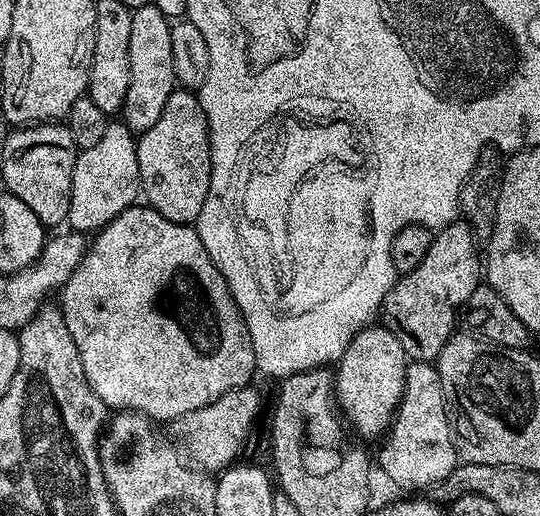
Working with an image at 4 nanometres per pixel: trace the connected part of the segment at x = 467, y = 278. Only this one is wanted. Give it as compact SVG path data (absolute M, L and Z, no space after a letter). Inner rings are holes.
M448 223L434 234L431 249L427 249L427 257L423 257L423 262L416 269L411 269L411 273L400 276L387 293L386 299L382 301L379 315L383 326L395 333L399 345L403 345L406 360L433 363L439 357L443 345L447 345L447 341L455 333L459 323L459 312L465 306L467 297L471 297L471 293L475 293L475 289L483 283L483 255L479 247L477 251L477 246L479 240L468 223Z

